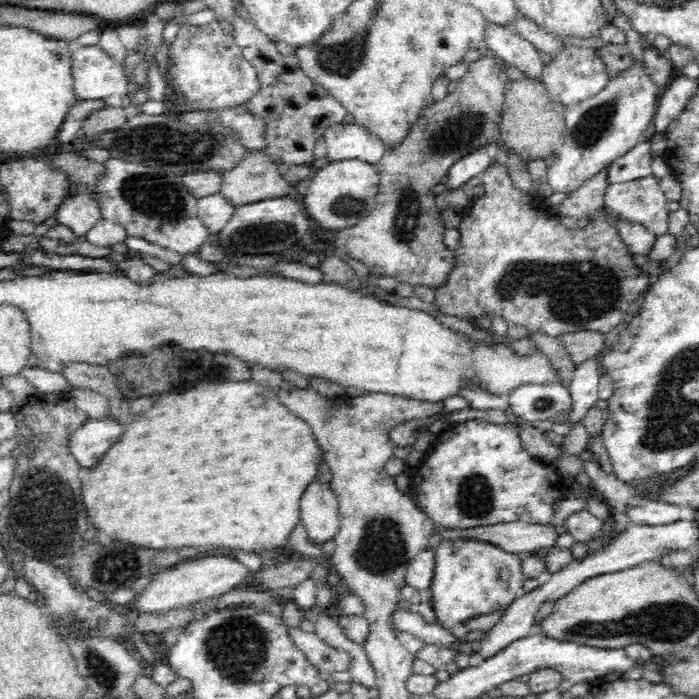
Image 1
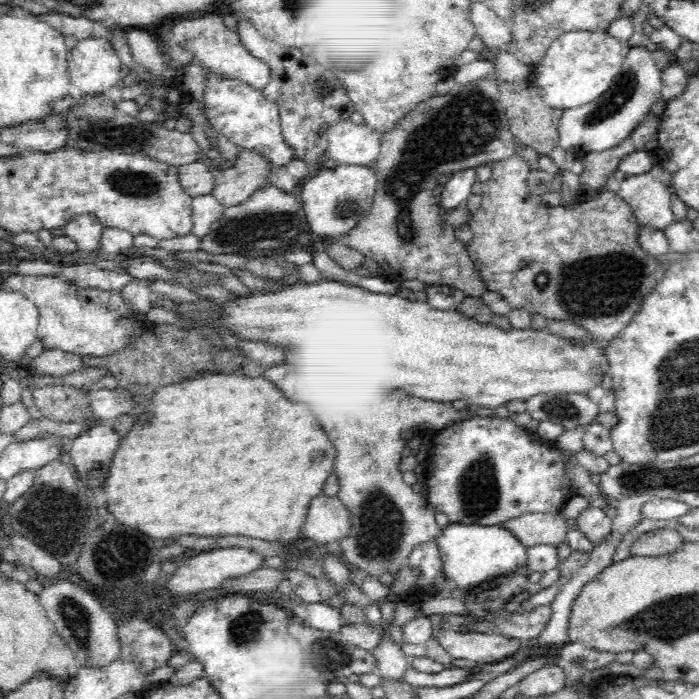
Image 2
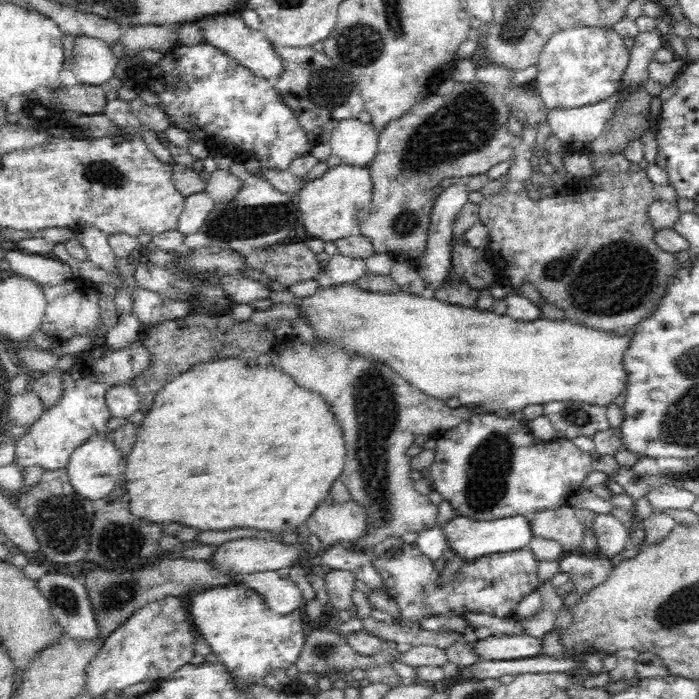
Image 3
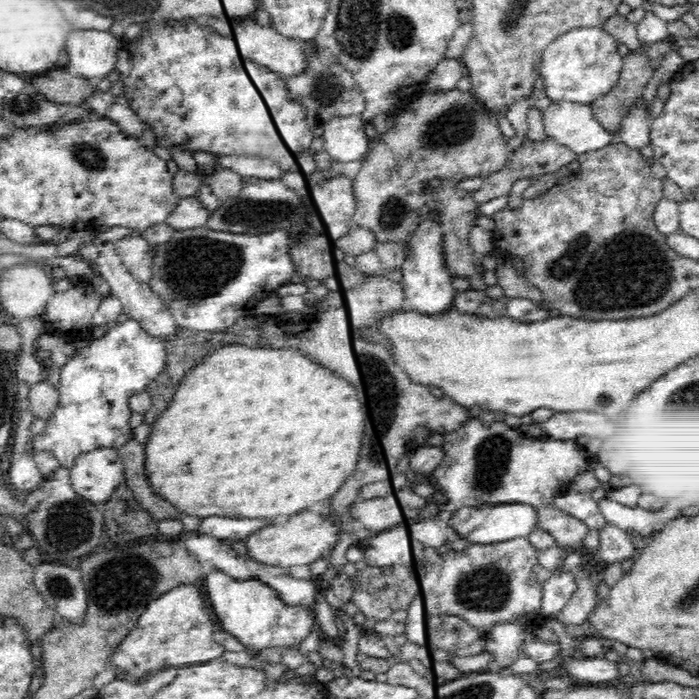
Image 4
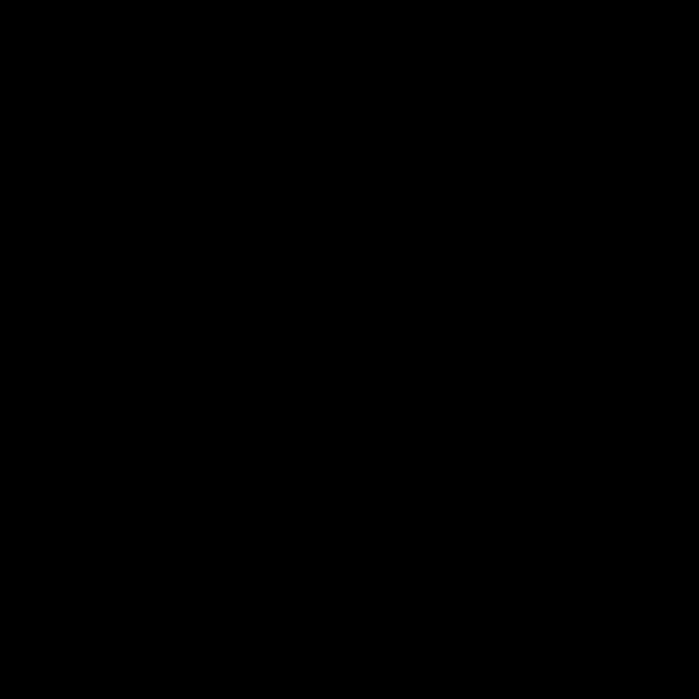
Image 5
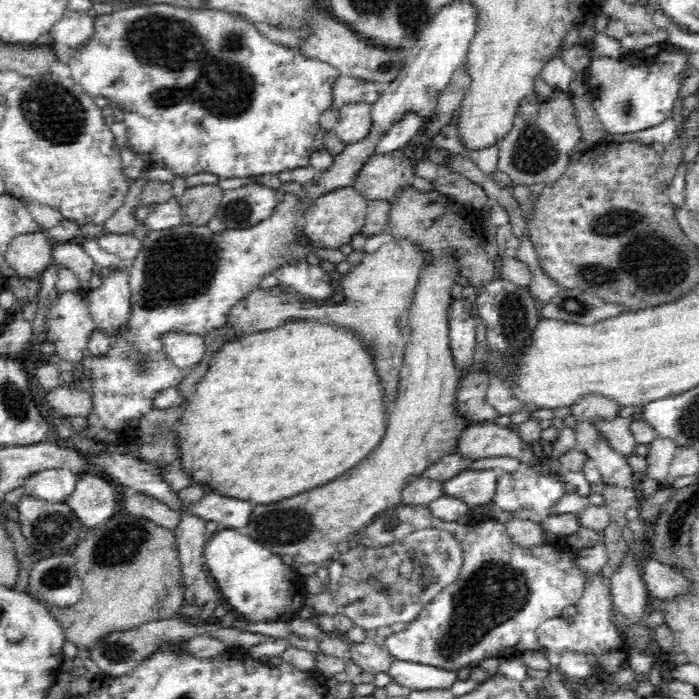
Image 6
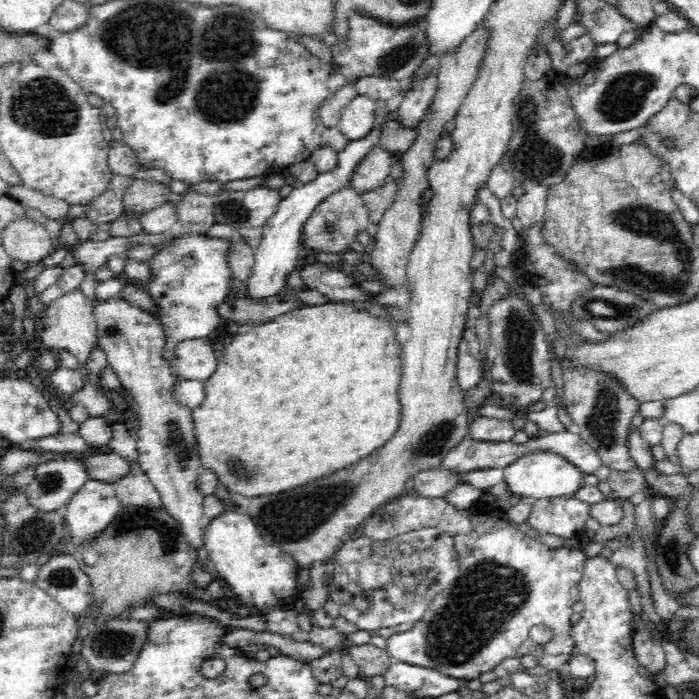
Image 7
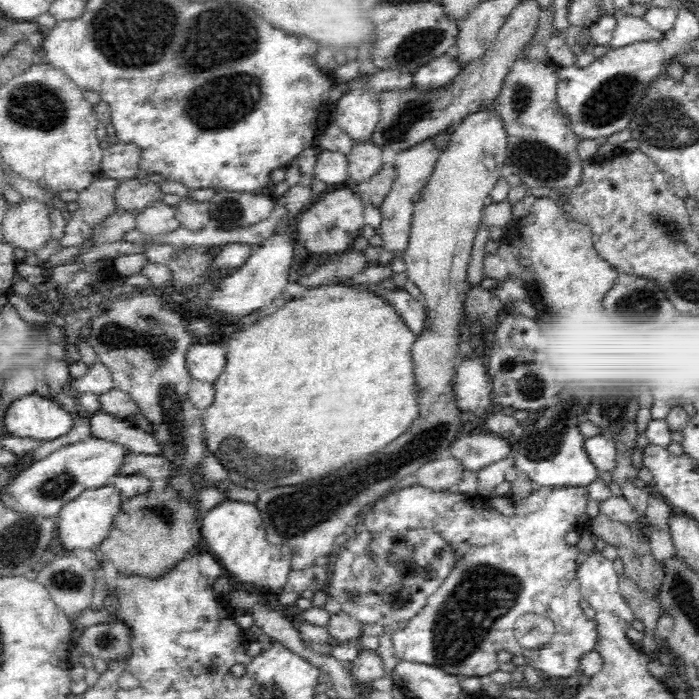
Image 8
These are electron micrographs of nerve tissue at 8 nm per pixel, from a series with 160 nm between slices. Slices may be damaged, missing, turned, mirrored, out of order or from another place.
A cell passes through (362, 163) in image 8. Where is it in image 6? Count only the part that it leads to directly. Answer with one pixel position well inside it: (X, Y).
(381, 177)

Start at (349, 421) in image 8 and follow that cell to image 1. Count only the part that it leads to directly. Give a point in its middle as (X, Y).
(211, 466)

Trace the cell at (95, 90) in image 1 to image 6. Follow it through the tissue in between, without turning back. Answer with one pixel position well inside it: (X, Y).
(73, 28)

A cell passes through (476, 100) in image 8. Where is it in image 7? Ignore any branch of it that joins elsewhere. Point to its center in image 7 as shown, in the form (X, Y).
(395, 138)

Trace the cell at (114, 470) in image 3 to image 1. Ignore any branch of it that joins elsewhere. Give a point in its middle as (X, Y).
(90, 442)

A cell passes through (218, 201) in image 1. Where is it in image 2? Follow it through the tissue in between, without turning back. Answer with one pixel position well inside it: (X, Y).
(207, 210)

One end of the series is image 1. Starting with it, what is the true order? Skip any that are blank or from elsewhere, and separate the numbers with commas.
1, 2, 3, 4, 6, 7, 8

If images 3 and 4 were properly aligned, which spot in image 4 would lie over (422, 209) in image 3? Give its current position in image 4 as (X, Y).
(413, 212)

